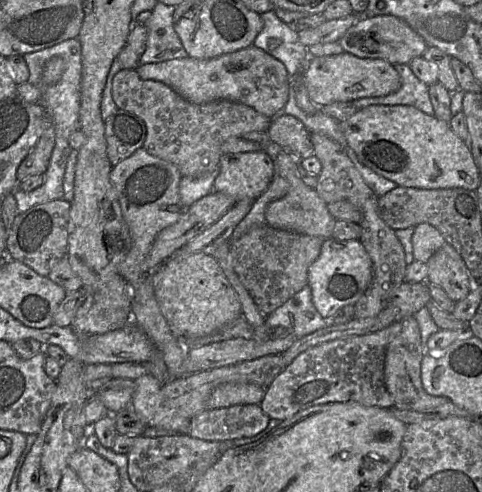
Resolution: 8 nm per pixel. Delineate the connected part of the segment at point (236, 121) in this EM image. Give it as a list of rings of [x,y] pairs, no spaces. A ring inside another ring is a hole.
[[[121,69],[112,82],[113,100],[120,110],[139,116],[146,125],[146,139],[143,149],[150,155],[174,164],[182,176],[200,176],[213,171],[220,164],[222,144],[231,137],[240,137],[249,132],[267,132],[272,118],[240,102],[220,99],[204,104],[194,104],[166,84],[142,79],[136,69]]]

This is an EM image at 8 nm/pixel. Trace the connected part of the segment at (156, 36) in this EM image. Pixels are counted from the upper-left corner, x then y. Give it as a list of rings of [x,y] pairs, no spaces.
[[[161,2],[151,11],[151,17],[143,24],[148,30],[148,38],[140,65],[188,57],[173,27],[174,11],[175,6]]]

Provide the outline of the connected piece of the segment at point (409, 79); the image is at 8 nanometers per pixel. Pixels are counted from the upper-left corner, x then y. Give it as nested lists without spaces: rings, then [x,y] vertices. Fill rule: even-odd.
[[[408,64],[393,65],[401,77],[401,87],[381,97],[366,97],[352,101],[357,110],[371,105],[409,105],[428,115],[435,115],[428,86],[413,73]]]

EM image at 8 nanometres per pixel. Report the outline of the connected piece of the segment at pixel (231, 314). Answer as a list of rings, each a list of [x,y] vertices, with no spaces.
[[[174,253],[151,273],[154,297],[171,332],[182,340],[197,339],[242,316],[241,303],[217,260],[206,253]]]

